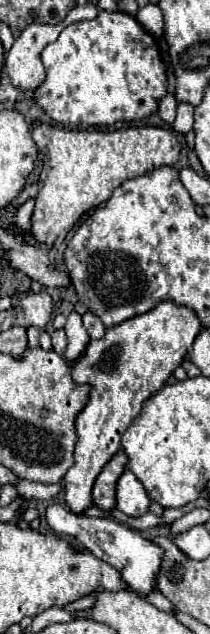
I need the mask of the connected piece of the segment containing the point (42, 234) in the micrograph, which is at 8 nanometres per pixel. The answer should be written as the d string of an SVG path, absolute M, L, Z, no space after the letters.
M40 124L32 130L32 138L44 152L44 178L36 196L32 214L32 236L40 244L56 244L66 238L78 218L106 202L114 188L124 180L142 176L160 166L174 166L180 156L180 142L172 130L160 126L122 128L112 132L98 130L64 130L50 124Z

